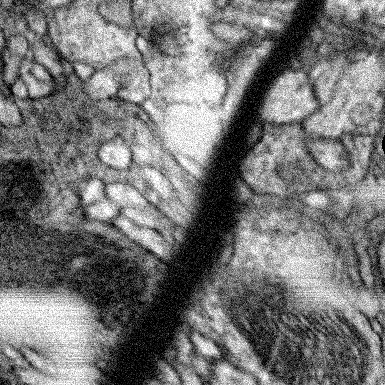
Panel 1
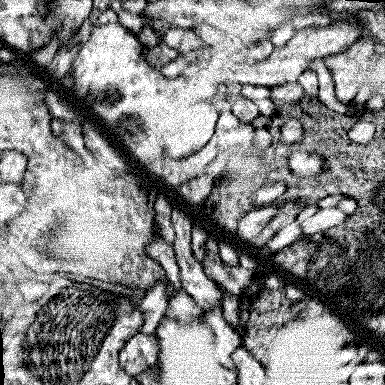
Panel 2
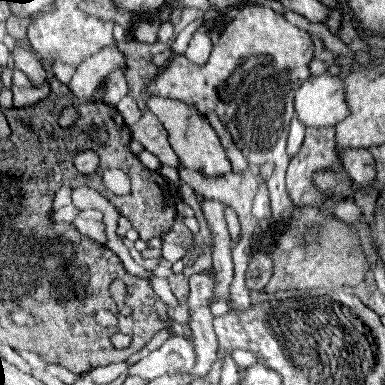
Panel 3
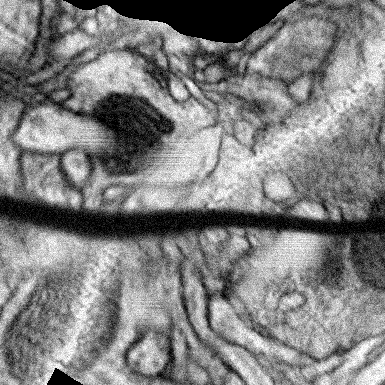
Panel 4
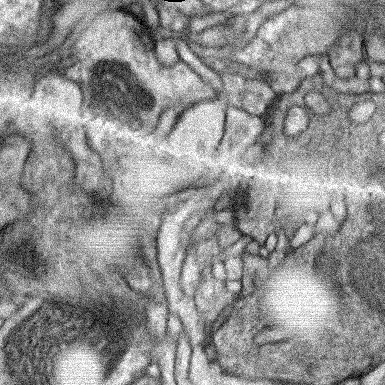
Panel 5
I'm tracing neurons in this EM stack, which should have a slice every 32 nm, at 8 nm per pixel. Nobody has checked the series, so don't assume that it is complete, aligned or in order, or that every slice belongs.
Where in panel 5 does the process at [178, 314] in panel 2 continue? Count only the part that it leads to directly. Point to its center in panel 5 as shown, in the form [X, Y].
[174, 327]

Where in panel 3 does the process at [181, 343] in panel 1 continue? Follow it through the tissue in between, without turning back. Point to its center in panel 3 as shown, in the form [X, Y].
[229, 378]

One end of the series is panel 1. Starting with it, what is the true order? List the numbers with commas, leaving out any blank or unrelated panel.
1, 3, 4, 5, 2

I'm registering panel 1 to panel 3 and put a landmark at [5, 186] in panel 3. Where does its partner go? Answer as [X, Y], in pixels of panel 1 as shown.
[19, 178]

